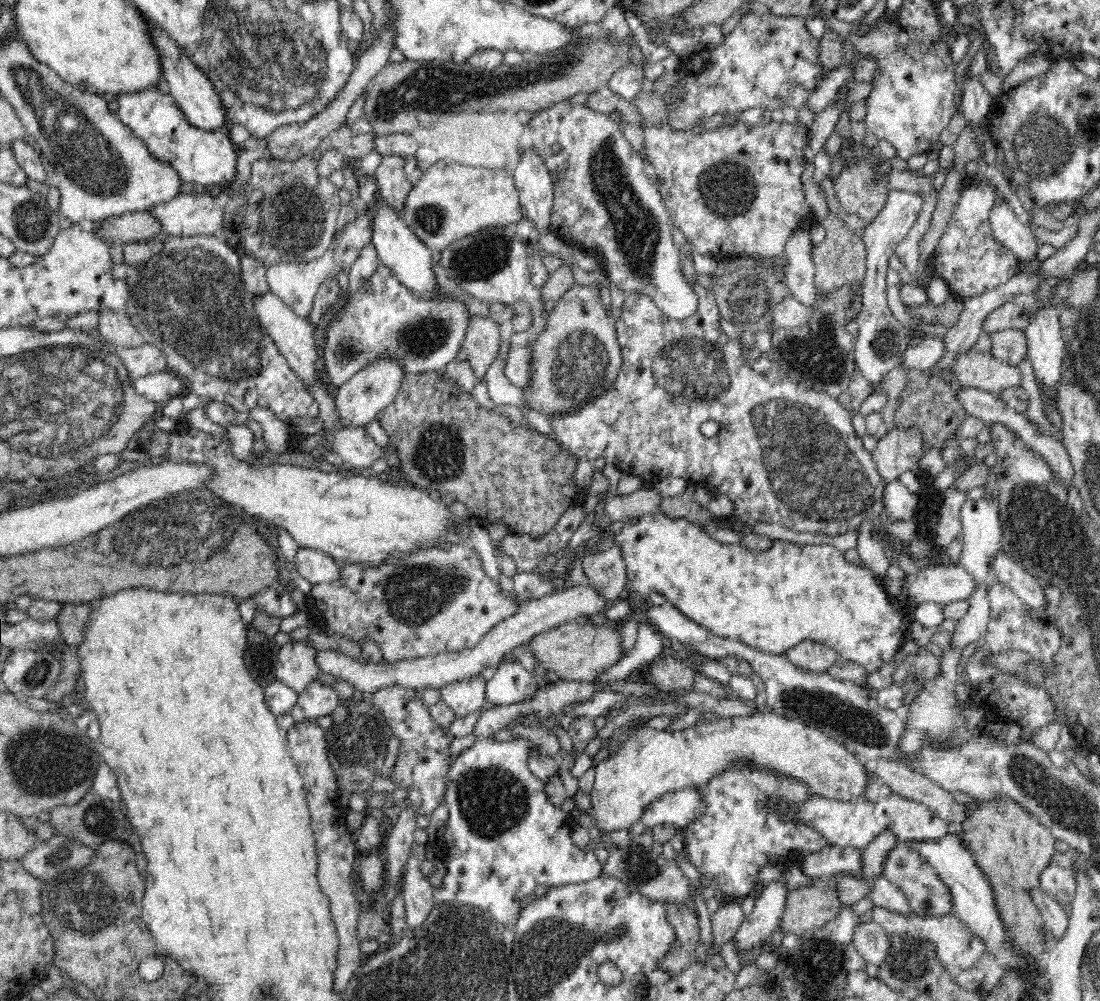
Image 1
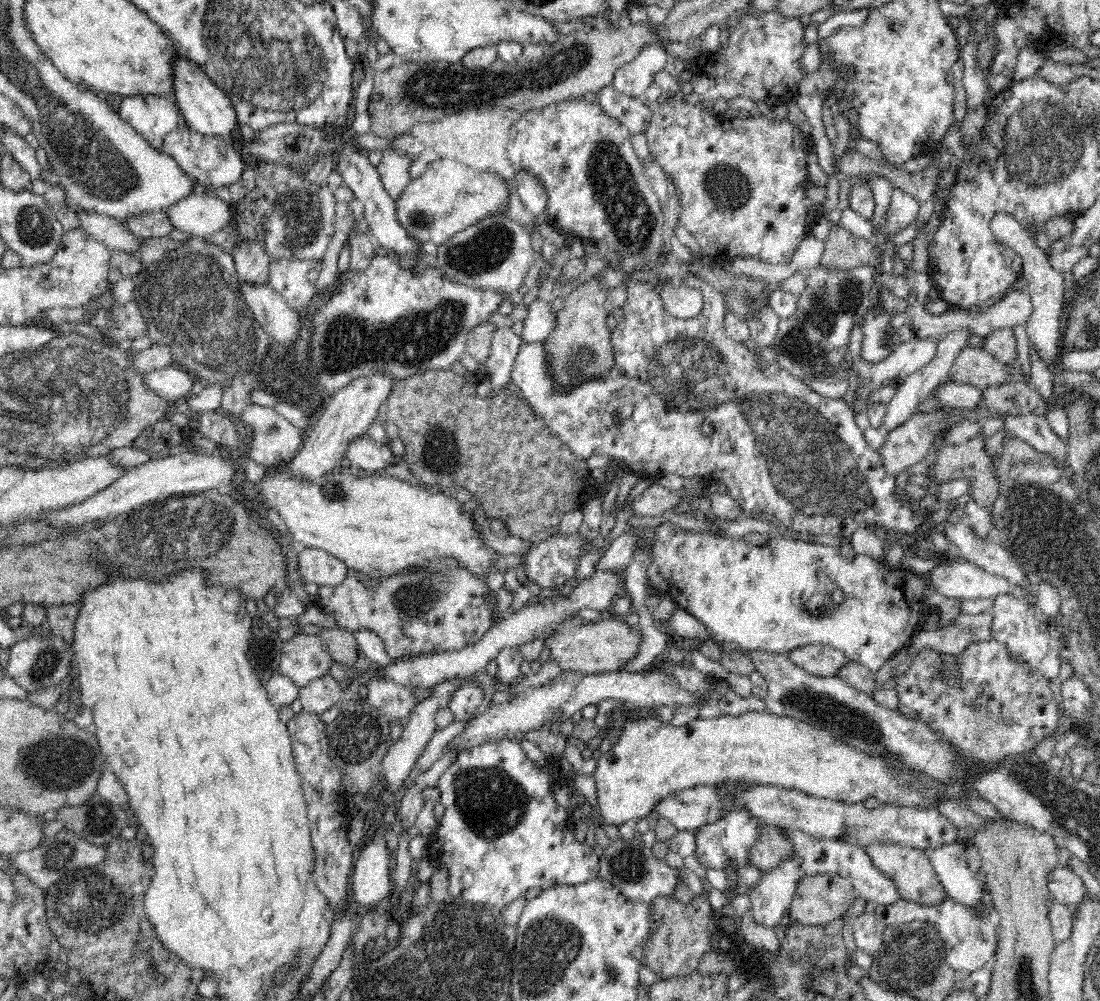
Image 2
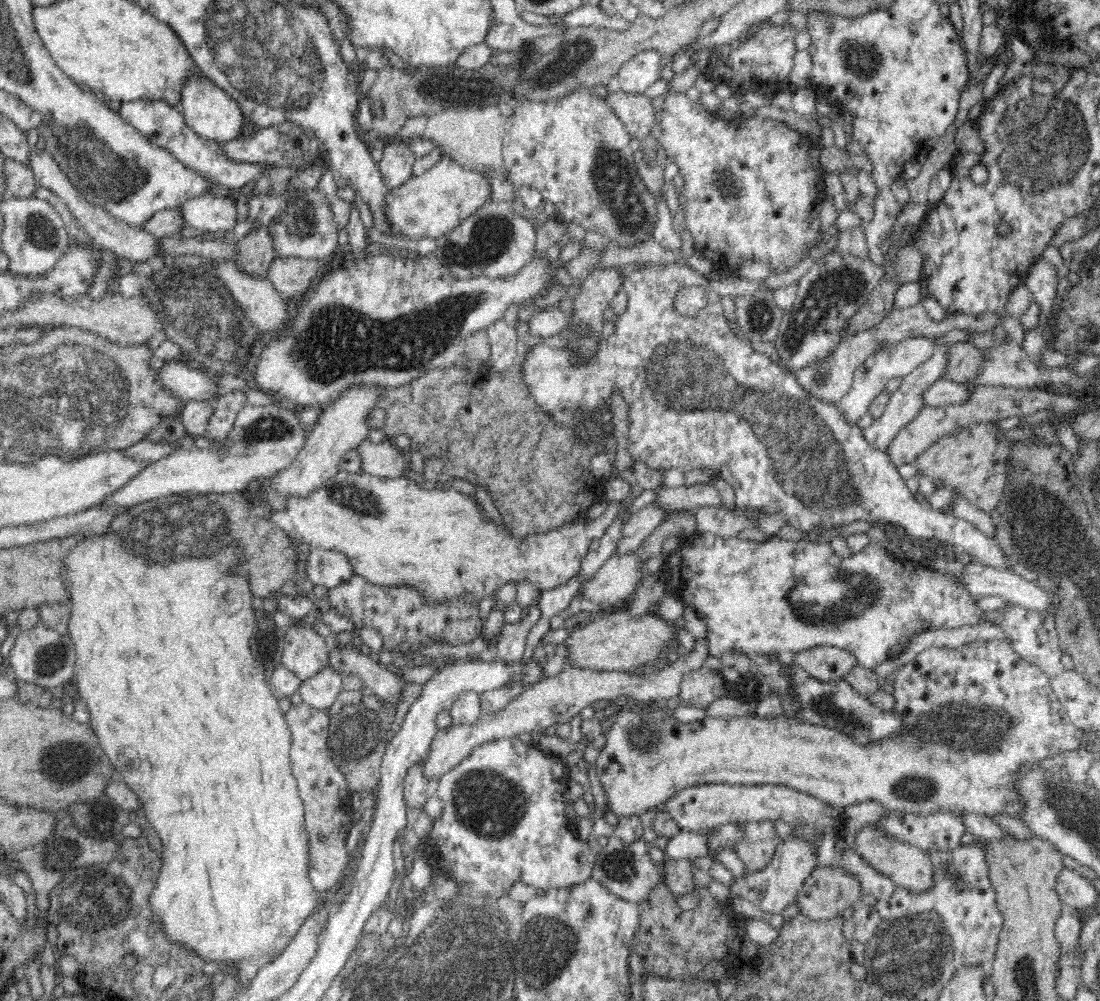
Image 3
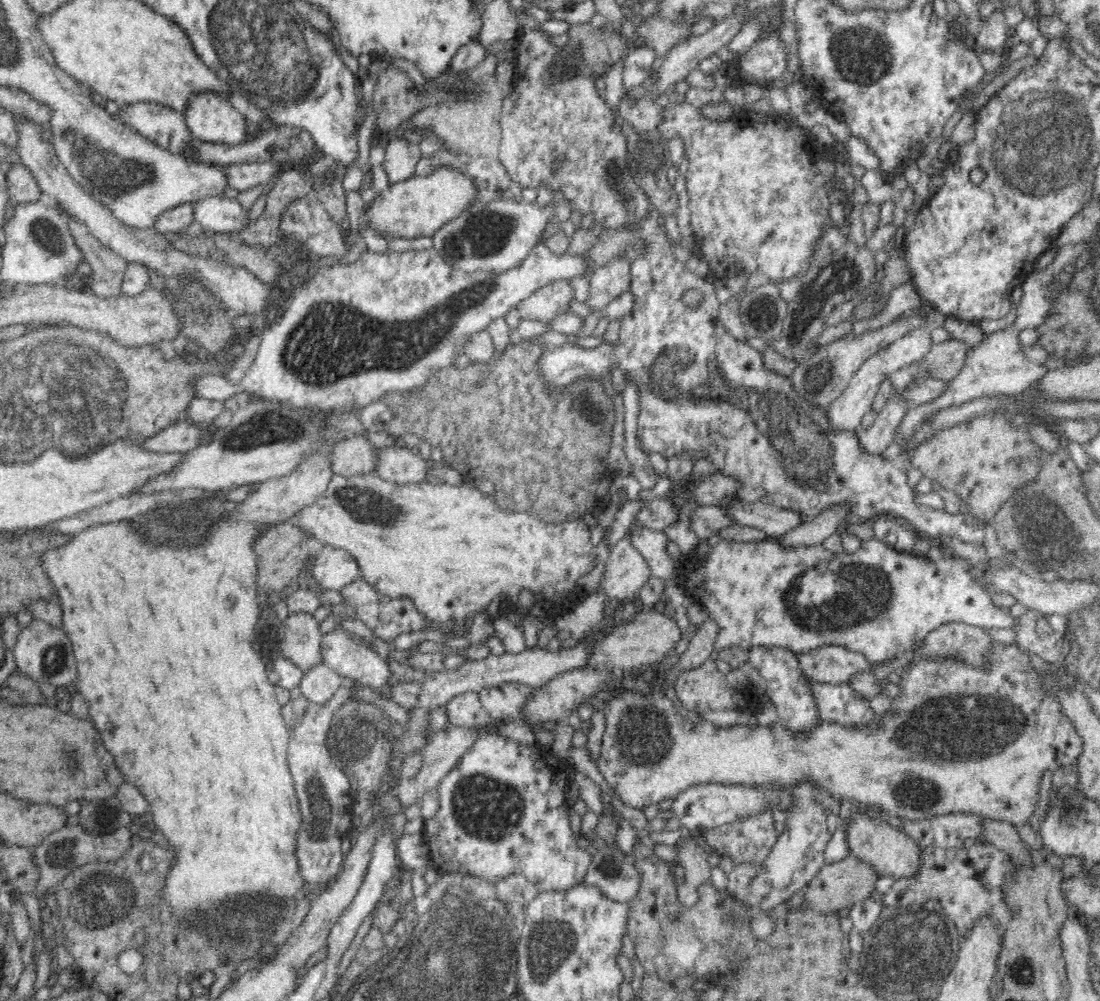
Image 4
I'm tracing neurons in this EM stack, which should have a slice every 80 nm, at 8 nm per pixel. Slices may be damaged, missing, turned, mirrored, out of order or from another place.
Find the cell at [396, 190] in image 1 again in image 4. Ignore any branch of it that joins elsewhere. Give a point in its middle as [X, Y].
[401, 157]

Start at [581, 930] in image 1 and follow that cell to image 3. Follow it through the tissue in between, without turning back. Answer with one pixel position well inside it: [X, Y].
[571, 964]

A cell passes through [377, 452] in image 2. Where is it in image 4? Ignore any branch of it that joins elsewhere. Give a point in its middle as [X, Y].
[400, 466]

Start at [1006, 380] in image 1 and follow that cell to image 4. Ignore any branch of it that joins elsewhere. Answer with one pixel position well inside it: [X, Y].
[946, 361]

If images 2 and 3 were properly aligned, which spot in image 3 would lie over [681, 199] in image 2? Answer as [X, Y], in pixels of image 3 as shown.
[681, 199]

